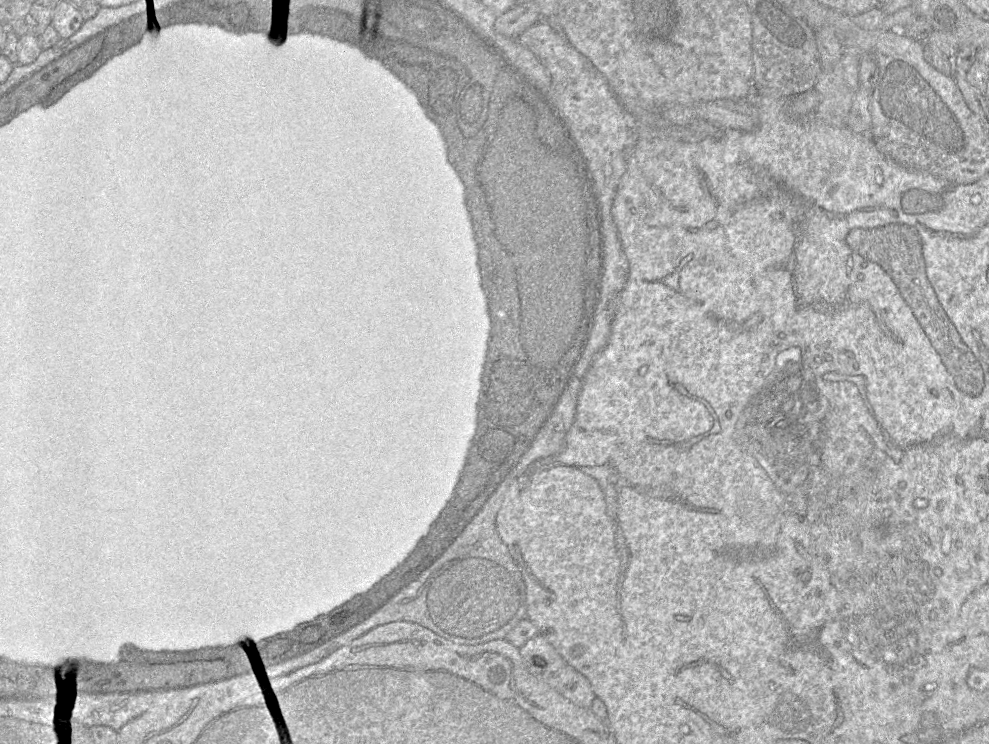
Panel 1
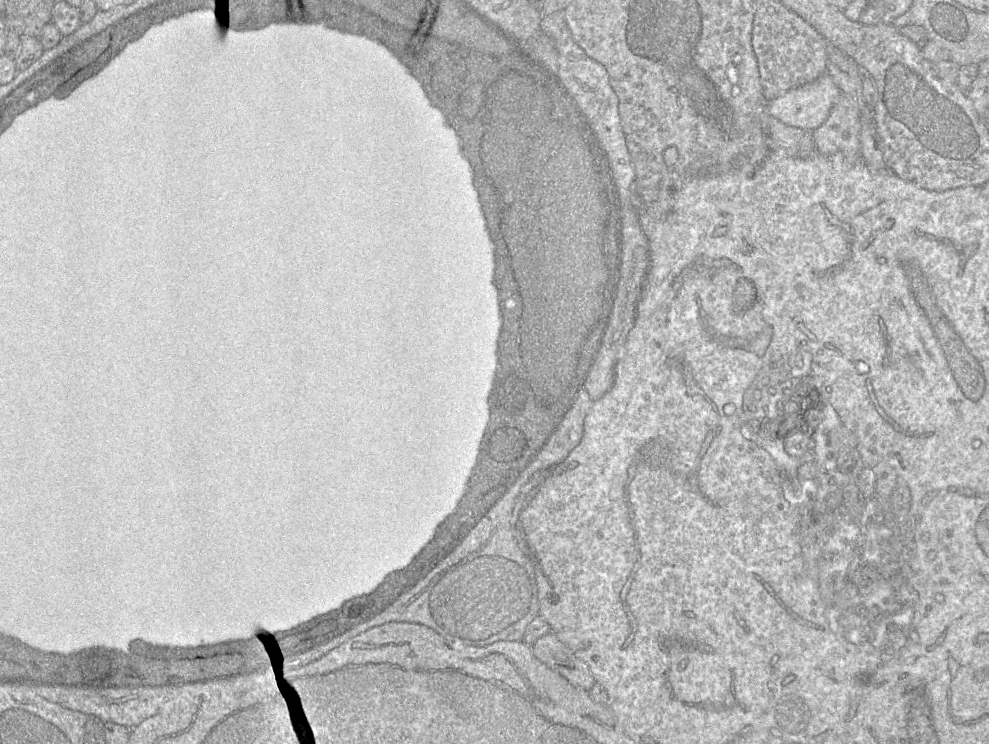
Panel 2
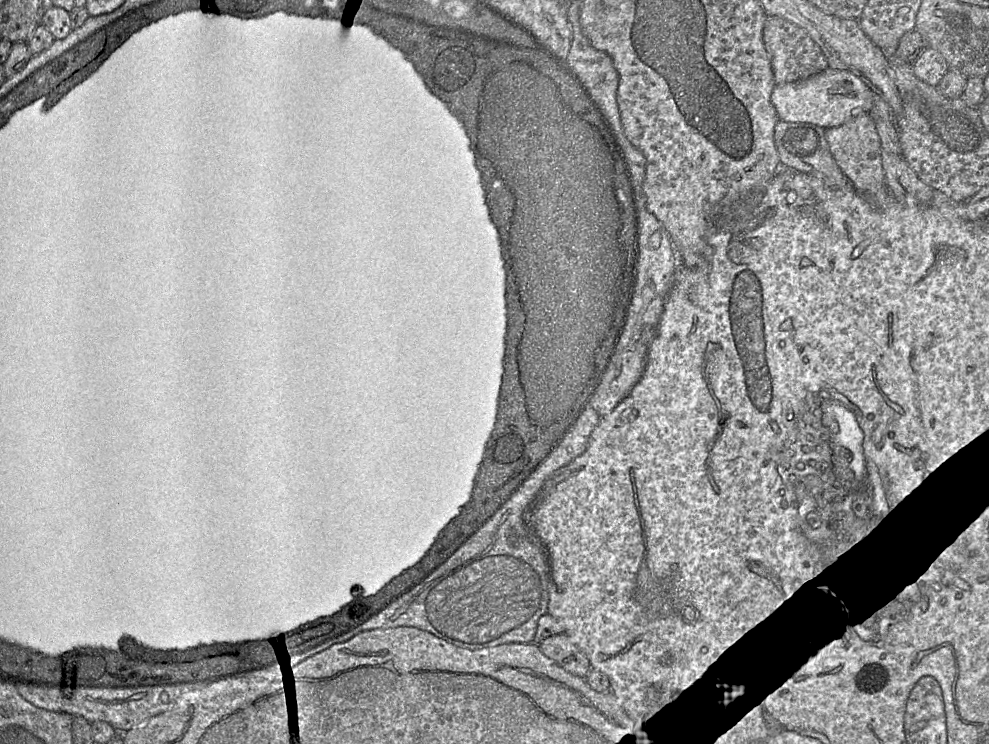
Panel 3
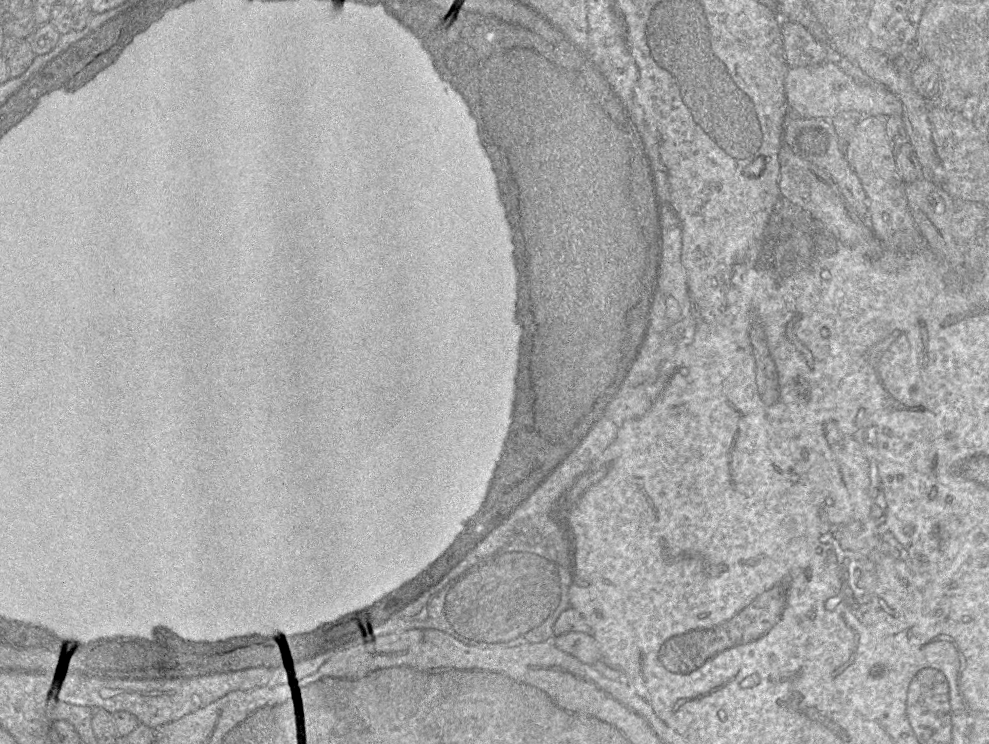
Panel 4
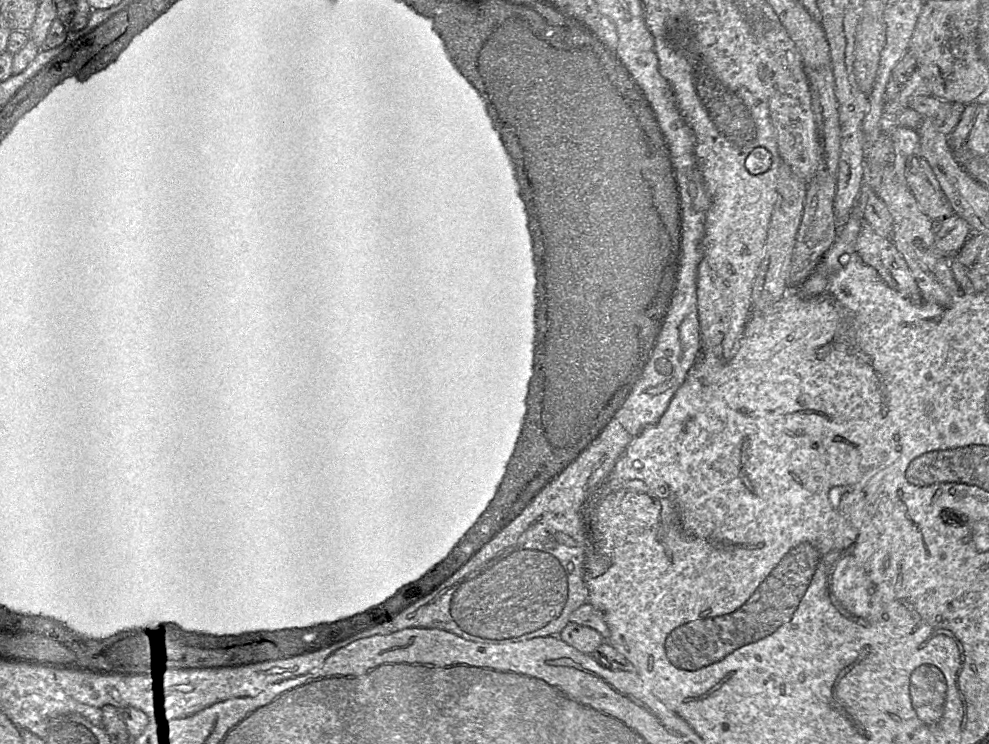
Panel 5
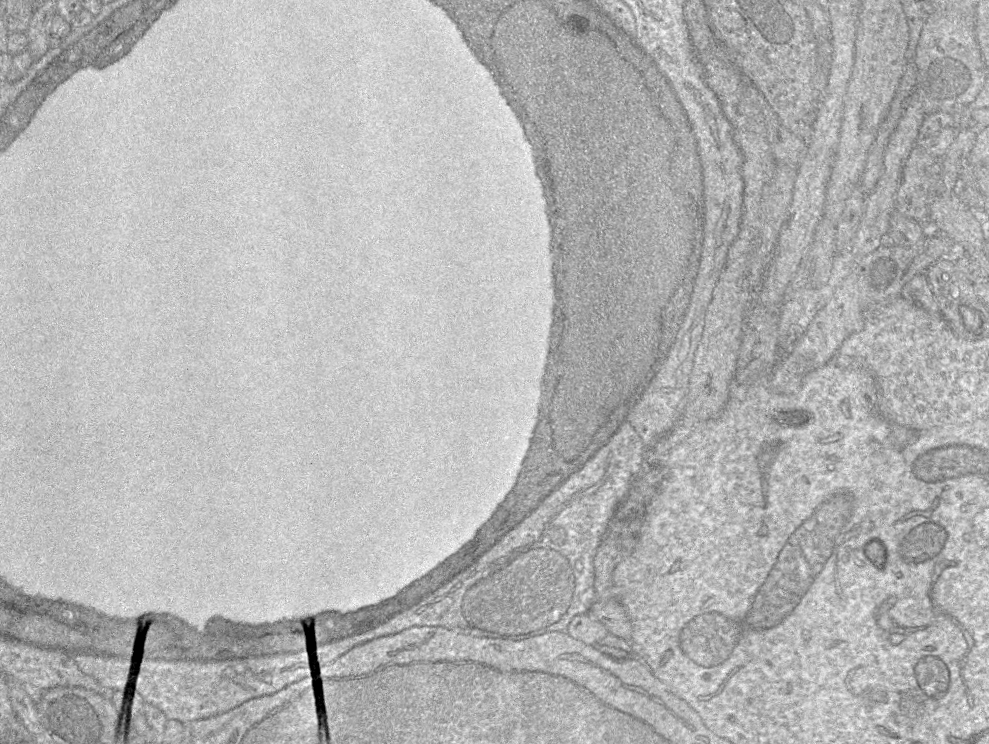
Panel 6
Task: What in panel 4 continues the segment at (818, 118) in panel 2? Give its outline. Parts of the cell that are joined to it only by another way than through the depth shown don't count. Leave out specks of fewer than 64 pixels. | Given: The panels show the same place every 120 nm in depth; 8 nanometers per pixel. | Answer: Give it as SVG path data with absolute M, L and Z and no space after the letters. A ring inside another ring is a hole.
M827 60L824 61L823 63L814 66L788 68L788 71L784 79L784 94L785 94L787 109L789 109L793 114L793 115L788 114L787 116L800 116L803 118L823 118L823 119L831 120L839 113L844 111L851 111L851 110L857 111L861 113L863 116L876 116L876 117L888 117L892 114L902 115L902 110L903 110L901 101L891 91L889 91L888 89L886 89L881 85L860 84L856 82L853 78L847 75L833 60Z

